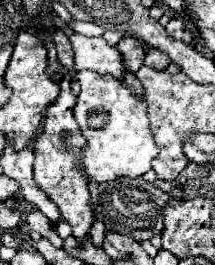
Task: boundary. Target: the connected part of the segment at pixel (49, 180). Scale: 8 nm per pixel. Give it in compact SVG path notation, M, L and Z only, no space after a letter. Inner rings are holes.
M46 46L46 50L48 50L48 72L46 74L60 86L60 94L46 110L46 120L42 124L42 130L34 140L34 156L36 156L34 180L48 194L48 198L60 208L62 218L72 226L74 238L84 240L84 238L88 238L90 226L94 222L92 210L88 206L88 198L90 198L88 180L78 170L78 158L80 158L82 148L86 146L86 140L84 140L80 126L72 112L74 104L76 104L76 96L70 90L68 70L56 58L56 46Z

